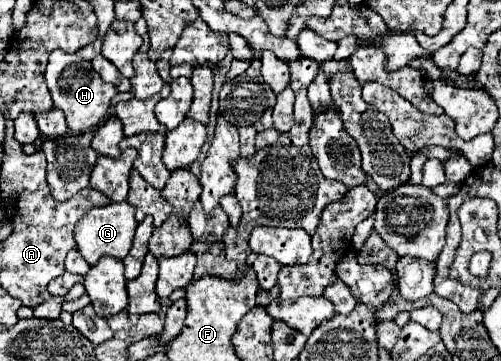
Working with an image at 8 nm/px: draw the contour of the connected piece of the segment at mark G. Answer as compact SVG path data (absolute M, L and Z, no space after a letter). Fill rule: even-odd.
M127 201L123 203L109 203L105 207L97 207L91 209L77 225L75 229L75 241L77 241L77 251L83 255L83 259L89 265L95 265L101 257L111 255L115 259L123 259L129 249L131 249L131 241L133 241L133 233L137 229L137 221L135 221L135 207L129 205Z

